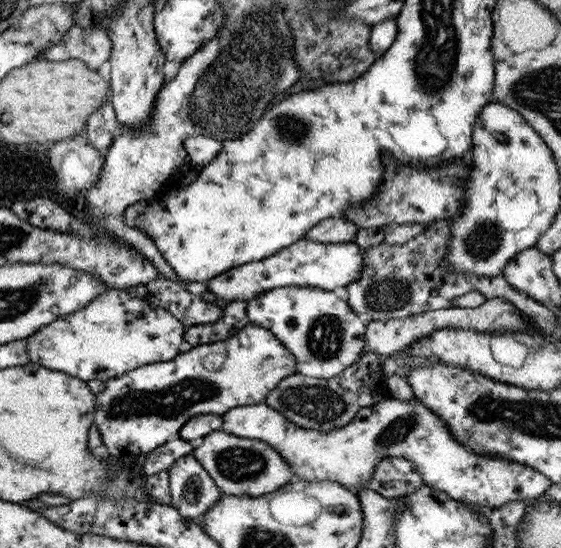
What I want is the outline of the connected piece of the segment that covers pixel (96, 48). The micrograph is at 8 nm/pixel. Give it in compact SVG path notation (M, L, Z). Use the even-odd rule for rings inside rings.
M70 26L60 41L43 49L40 57L52 61L78 59L90 69L97 70L104 61L108 61L111 49L110 38L104 29Z

